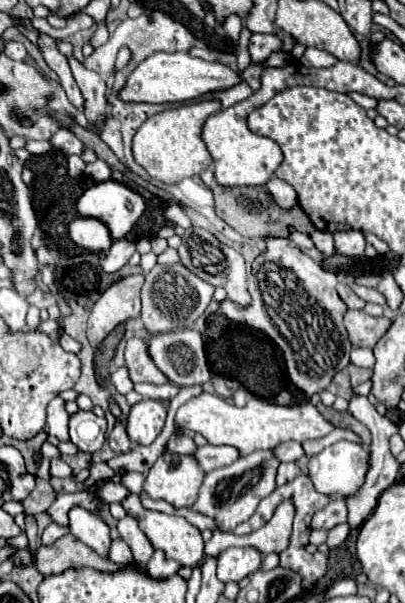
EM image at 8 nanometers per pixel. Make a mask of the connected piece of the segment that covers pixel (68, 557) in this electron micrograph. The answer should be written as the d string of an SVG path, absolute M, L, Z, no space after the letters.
M71 533L61 537L51 546L41 545L33 565L43 575L61 573L67 567L93 567L107 573L123 569L123 565L119 567L109 559L97 555L91 547L85 547L85 543L81 543Z

